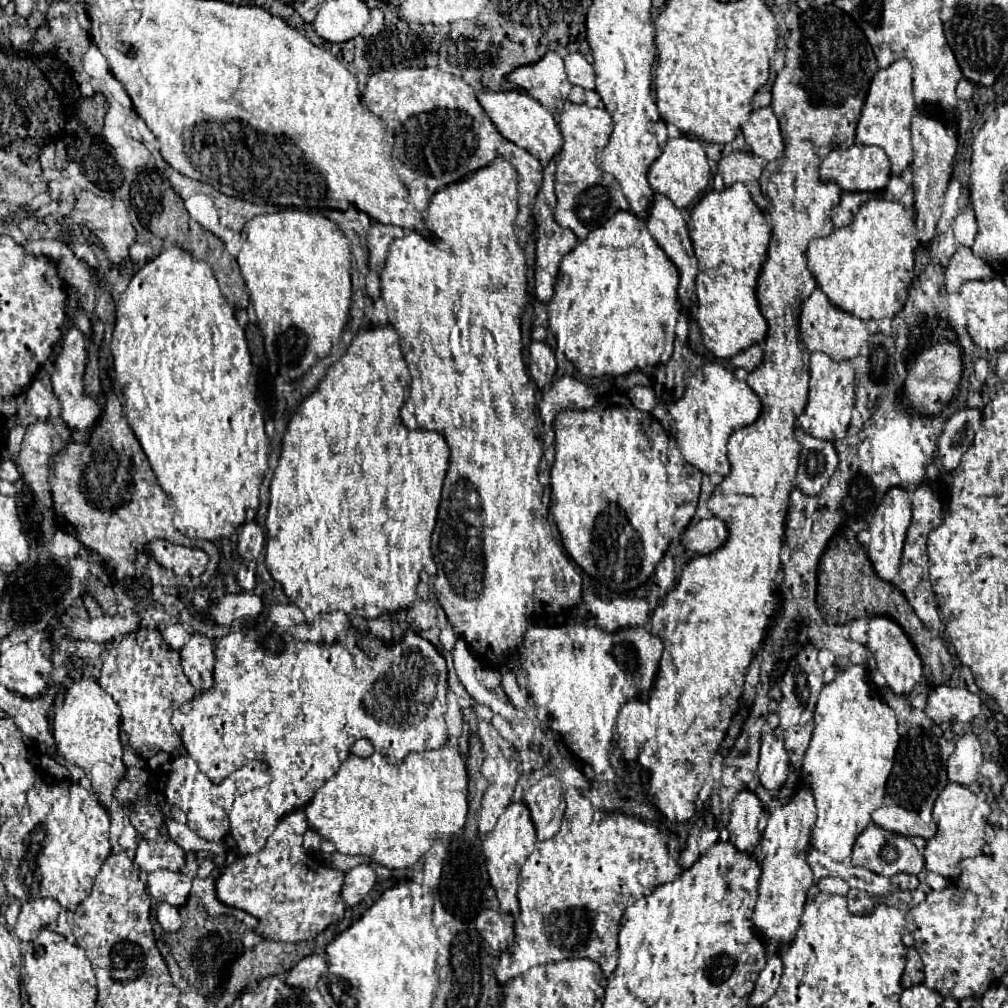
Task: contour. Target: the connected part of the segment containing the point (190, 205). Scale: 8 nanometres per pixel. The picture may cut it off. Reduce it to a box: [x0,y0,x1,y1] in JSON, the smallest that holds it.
[184,192,222,232]

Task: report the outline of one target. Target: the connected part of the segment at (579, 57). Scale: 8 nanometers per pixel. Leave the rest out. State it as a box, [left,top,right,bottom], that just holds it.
[564,52,594,90]

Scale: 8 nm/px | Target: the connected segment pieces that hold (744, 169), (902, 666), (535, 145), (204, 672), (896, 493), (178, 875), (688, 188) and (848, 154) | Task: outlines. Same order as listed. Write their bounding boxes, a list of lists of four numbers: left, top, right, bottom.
[[718,152,768,212],[868,616,922,694],[478,90,562,164],[178,634,212,690],[868,488,912,580],[146,870,192,908],[648,136,710,208],[820,144,892,192]]

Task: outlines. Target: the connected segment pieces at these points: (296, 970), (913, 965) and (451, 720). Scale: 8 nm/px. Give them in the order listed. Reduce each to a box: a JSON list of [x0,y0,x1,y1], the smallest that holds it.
[[284,956,328,990],[902,948,924,986],[444,708,464,738]]

